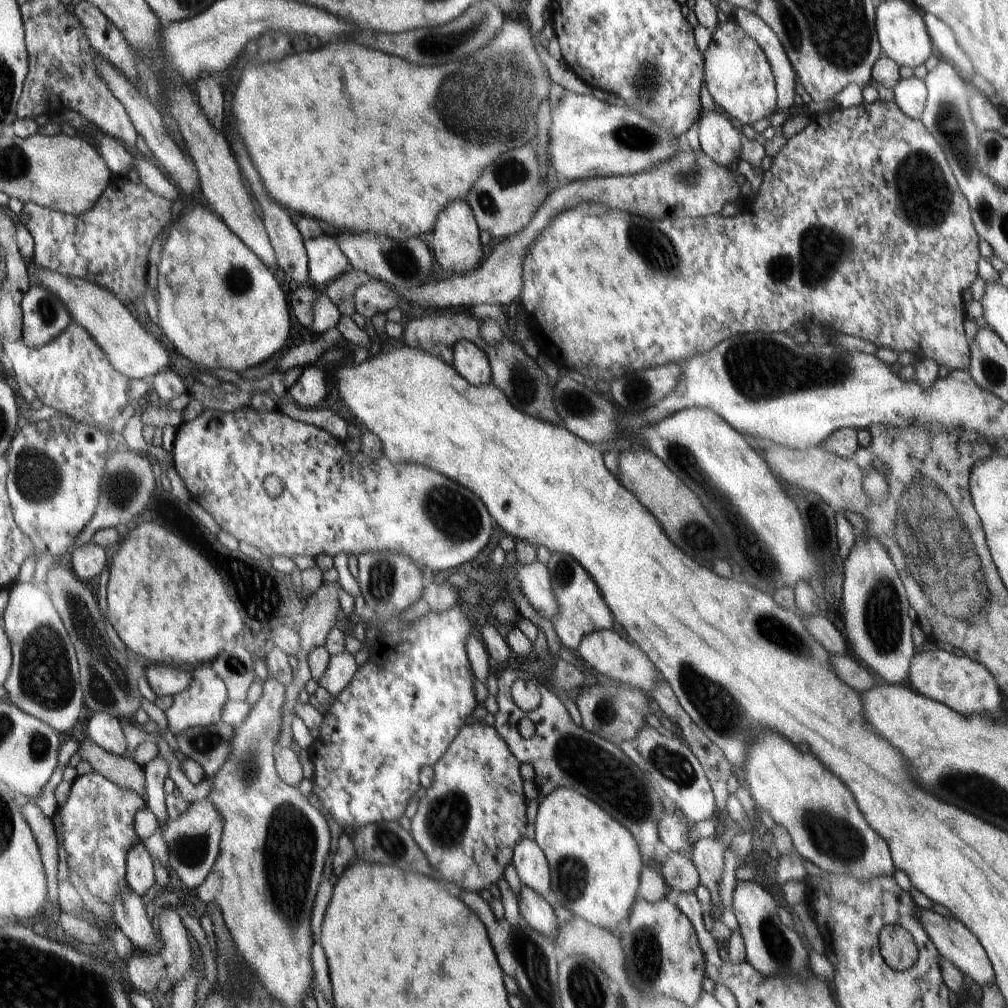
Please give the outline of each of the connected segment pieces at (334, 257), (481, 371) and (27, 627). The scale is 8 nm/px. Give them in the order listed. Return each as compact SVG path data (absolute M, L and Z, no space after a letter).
M332 233L303 239L303 243L309 258L310 284L317 289L325 287L347 270L348 259Z
M460 339L453 348L453 367L472 386L491 382L491 366L486 353L473 342Z
M14 583L10 586L2 615L2 626L10 641L13 656L9 675L2 685L9 702L26 714L45 722L60 736L69 735L80 718L84 704L79 662L49 593L45 587L33 583Z

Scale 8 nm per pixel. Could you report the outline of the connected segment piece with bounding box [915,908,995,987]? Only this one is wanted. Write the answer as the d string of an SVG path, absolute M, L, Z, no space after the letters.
M919 908L915 910L915 913L924 932L928 935L928 938L931 938L942 958L951 962L954 967L958 968L966 976L970 976L981 987L995 983L994 970L990 966L990 960L988 960L986 952L980 948L980 942L974 938L974 934L962 922L954 916L944 917L936 913L932 908Z

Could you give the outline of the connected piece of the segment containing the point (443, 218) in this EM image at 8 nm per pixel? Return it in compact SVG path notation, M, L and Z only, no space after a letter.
M452 201L448 208L438 214L434 230L426 238L436 264L444 270L452 270L454 275L464 275L475 271L482 262L481 230L474 212L466 201Z

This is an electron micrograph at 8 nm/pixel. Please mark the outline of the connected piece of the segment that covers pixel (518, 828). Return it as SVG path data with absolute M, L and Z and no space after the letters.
M476 722L475 724L464 725L454 737L454 740L450 743L448 750L442 755L442 758L438 762L434 763L433 771L435 772L435 779L430 788L426 789L426 795L419 800L419 809L411 819L411 826L409 833L416 841L416 844L420 846L420 850L426 854L430 864L440 870L440 874L448 880L448 882L454 882L464 891L474 891L479 893L484 889L490 888L491 884L496 883L500 876L503 875L506 865L513 859L513 850L516 843L525 836L524 832L527 826L527 806L526 800L528 797L525 794L524 784L520 776L521 762L516 760L515 756L512 756L507 742L496 732L494 727L487 725L485 722Z

